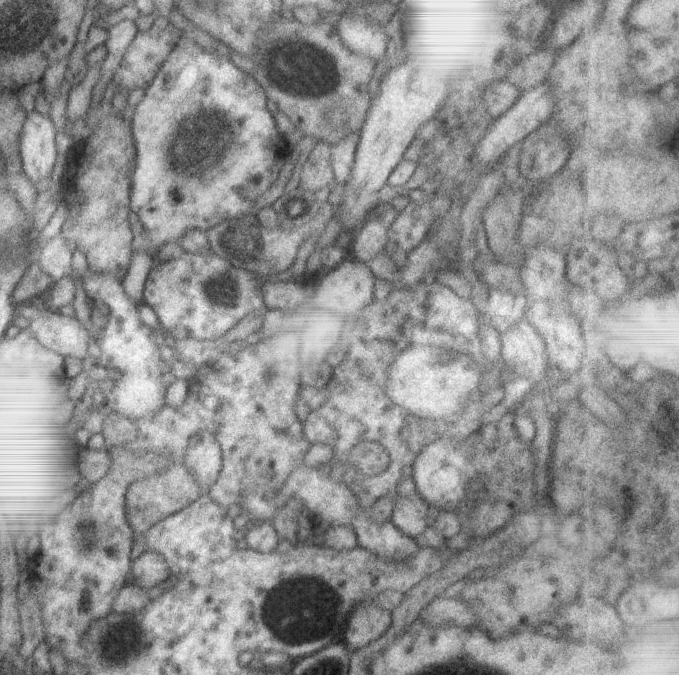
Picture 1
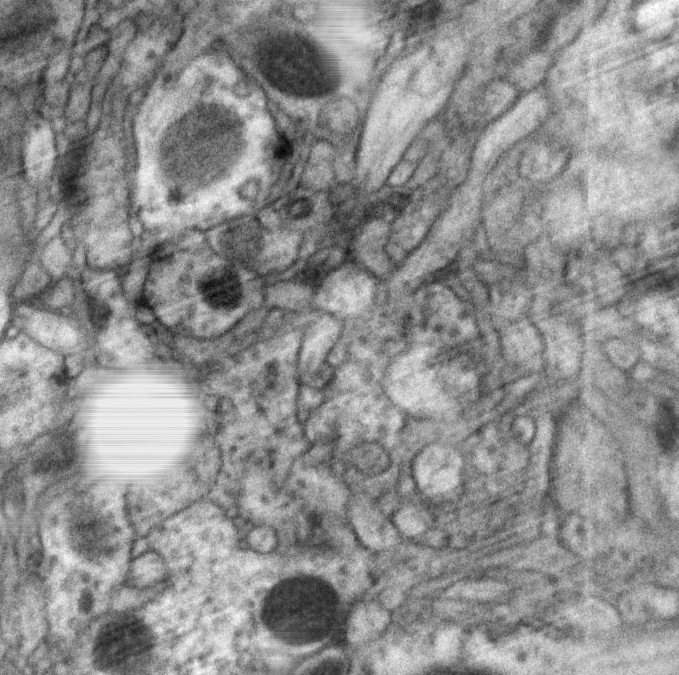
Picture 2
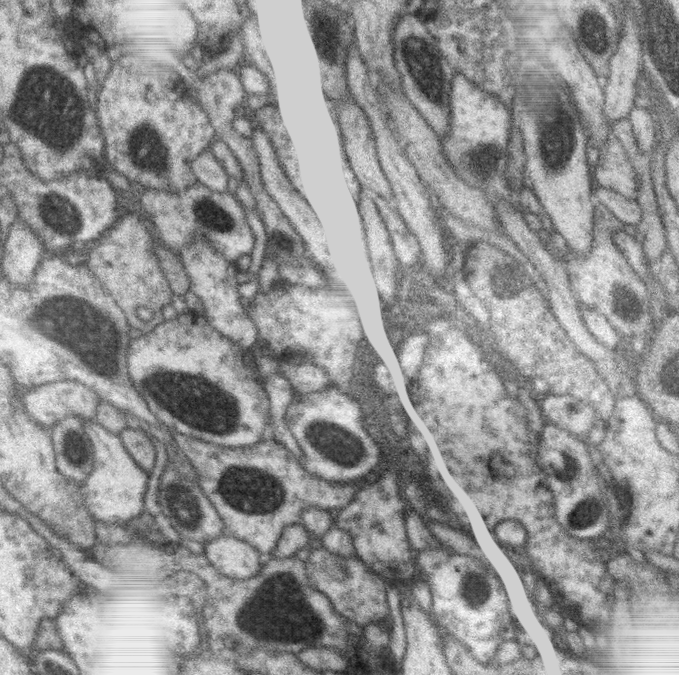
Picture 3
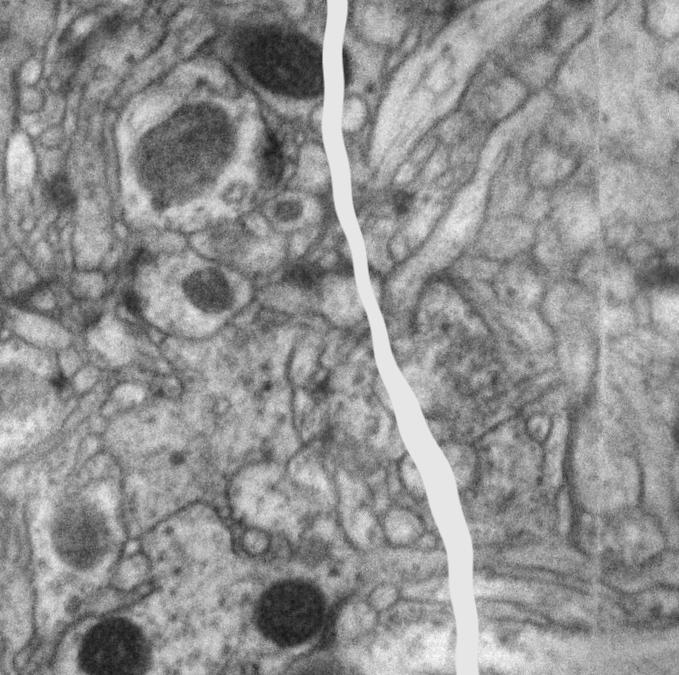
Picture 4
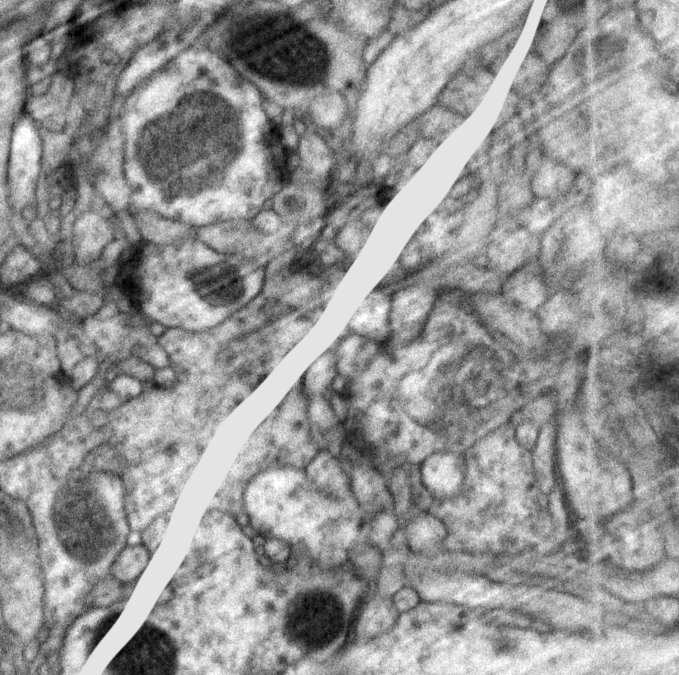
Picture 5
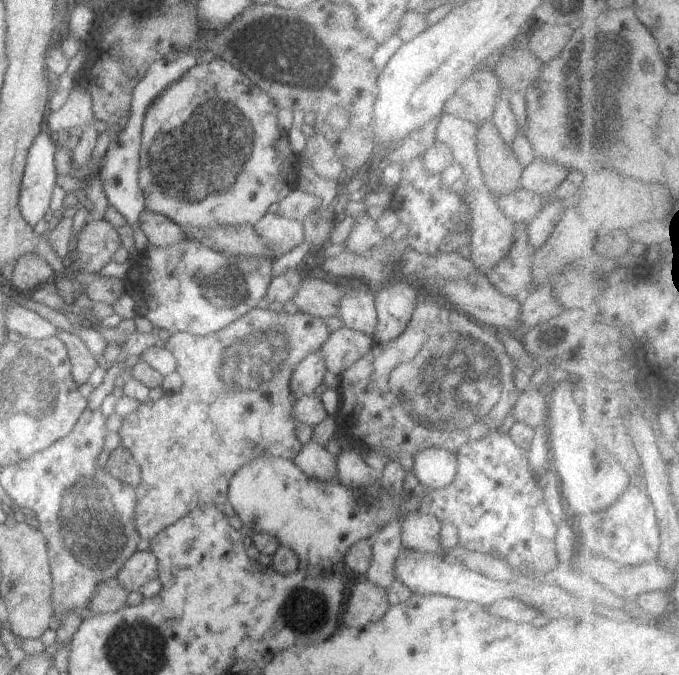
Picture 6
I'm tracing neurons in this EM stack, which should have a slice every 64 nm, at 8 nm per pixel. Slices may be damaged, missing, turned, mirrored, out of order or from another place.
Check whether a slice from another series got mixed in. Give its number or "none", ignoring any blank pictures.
3

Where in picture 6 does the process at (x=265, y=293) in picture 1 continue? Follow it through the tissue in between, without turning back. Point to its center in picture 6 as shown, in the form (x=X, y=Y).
(x=317, y=298)

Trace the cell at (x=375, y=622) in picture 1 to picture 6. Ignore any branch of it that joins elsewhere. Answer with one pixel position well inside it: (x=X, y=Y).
(x=368, y=602)

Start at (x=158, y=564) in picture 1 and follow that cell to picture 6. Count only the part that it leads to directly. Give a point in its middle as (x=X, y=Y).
(x=142, y=567)

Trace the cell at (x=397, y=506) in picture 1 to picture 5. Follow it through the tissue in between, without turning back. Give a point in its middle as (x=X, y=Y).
(x=425, y=535)

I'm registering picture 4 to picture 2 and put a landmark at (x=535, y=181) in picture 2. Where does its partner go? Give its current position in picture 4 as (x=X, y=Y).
(x=544, y=179)

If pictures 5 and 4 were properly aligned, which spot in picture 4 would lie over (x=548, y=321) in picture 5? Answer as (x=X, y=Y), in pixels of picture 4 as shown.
(x=550, y=312)

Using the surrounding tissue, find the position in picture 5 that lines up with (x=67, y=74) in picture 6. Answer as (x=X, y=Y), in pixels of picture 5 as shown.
(x=48, y=61)

